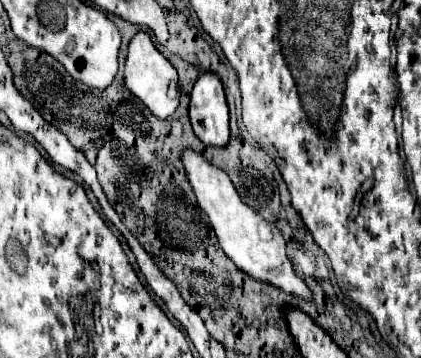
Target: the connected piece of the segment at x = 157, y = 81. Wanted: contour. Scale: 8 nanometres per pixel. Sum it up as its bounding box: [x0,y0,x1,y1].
[124,31,180,119]

